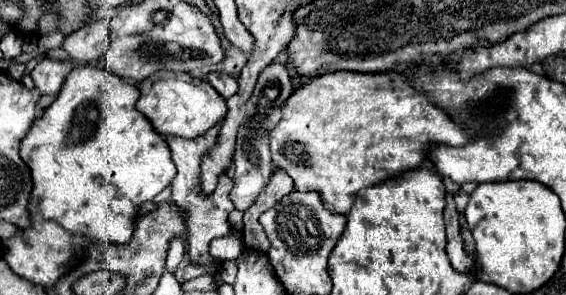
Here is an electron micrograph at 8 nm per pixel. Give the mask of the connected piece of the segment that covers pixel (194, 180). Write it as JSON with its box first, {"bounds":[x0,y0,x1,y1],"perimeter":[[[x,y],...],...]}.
{"bounds":[166,125,234,265],"perimeter":[[[214,125],[212,129],[208,129],[208,133],[204,133],[204,137],[194,137],[192,141],[184,141],[180,137],[166,137],[166,143],[172,149],[172,159],[176,163],[176,177],[170,185],[172,189],[172,201],[176,201],[176,205],[180,207],[184,221],[186,221],[186,239],[188,239],[188,249],[190,249],[190,261],[192,263],[200,263],[200,265],[212,265],[214,259],[208,253],[208,245],[214,237],[224,237],[230,233],[230,223],[228,223],[228,215],[234,209],[232,201],[230,201],[230,189],[232,189],[232,179],[228,175],[222,175],[218,181],[218,189],[208,195],[208,197],[200,197],[200,159],[202,155],[216,143],[216,135],[220,131],[220,125]]]}

